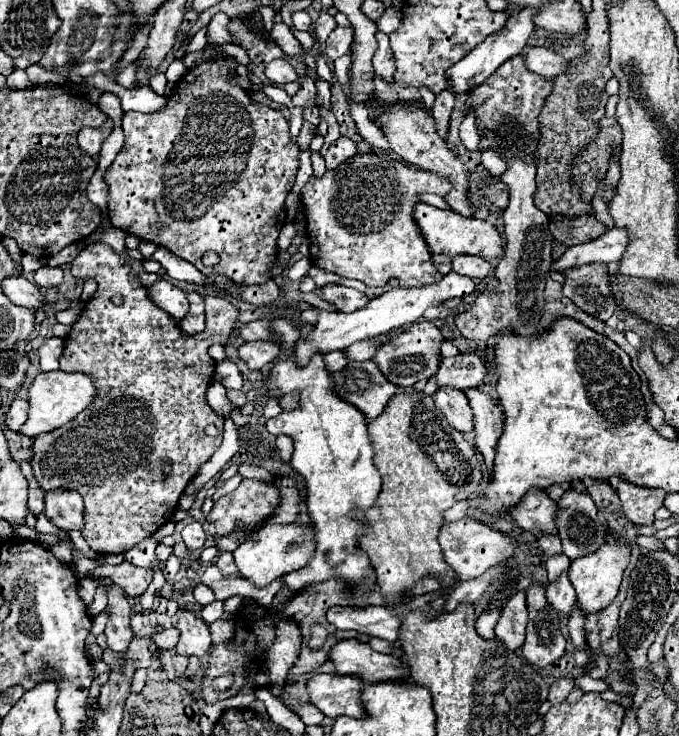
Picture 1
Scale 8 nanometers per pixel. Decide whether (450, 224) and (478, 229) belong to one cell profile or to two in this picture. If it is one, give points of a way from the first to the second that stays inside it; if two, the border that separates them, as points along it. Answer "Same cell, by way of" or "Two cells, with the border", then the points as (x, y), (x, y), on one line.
Same cell, by way of (464, 225)

